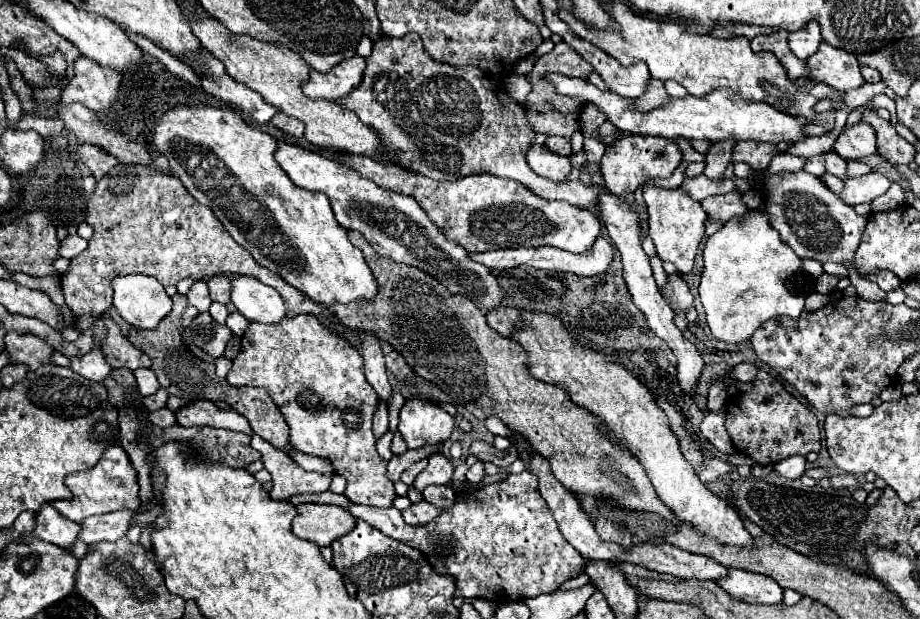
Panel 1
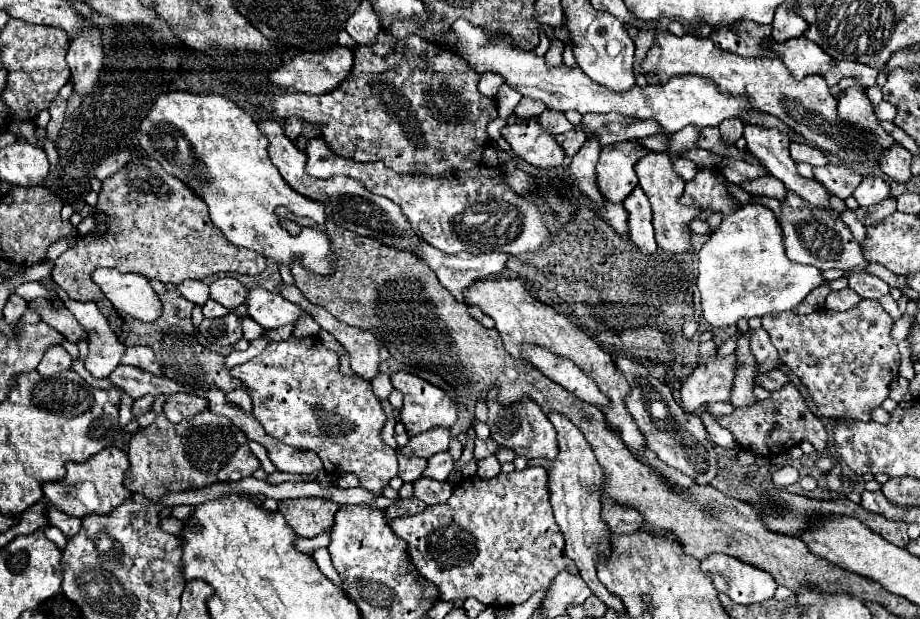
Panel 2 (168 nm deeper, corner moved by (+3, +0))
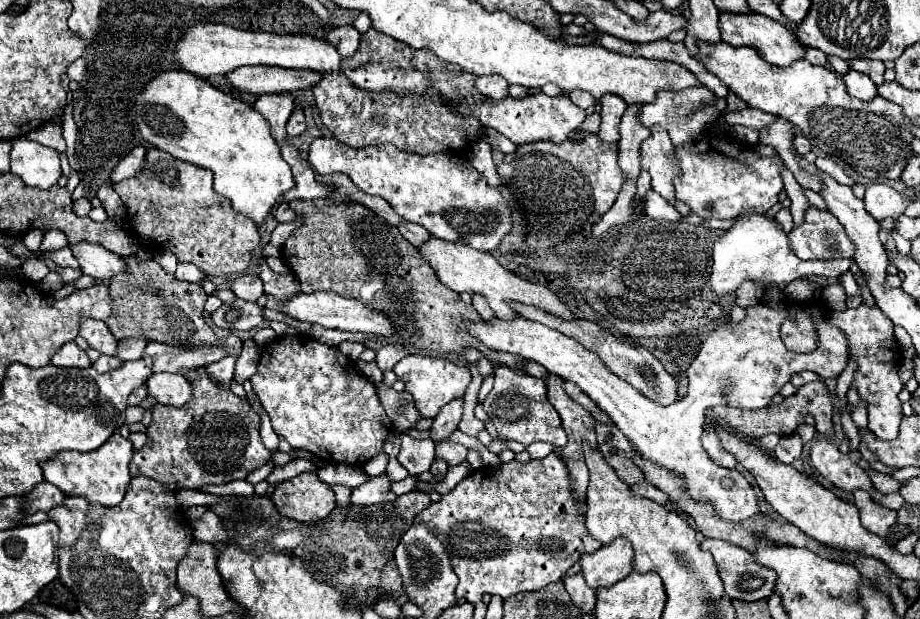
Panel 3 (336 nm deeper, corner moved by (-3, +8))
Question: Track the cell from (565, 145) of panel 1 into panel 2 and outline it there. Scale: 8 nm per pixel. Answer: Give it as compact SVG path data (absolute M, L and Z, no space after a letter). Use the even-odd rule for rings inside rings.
M567 131L557 135L557 141L565 149L565 155L573 157L581 149L581 145L587 141L587 135L583 131Z

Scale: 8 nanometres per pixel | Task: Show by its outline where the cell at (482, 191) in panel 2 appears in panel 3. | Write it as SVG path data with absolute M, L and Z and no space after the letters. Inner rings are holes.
M317 137L309 149L309 163L321 175L345 173L361 191L383 197L401 217L423 225L439 239L491 251L513 231L509 203L501 201L503 195L499 189L491 187L485 175L465 157L449 157L441 153L423 157L399 151L393 145L353 149L333 137Z

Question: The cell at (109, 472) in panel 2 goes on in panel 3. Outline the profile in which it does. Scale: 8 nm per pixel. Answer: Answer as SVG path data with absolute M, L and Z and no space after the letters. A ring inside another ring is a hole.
M113 433L109 441L105 441L99 449L91 453L79 453L79 451L63 451L51 461L43 461L41 469L45 475L45 481L57 485L65 495L69 497L85 497L89 503L99 505L119 505L123 501L123 495L129 487L131 475L129 475L129 461L133 457L133 445L129 439L121 437L119 433Z

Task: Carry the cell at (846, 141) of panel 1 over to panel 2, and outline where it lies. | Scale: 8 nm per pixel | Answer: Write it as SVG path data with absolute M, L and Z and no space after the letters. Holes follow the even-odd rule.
M849 87L839 95L839 117L851 119L851 123L861 125L863 131L877 135L882 147L889 148L895 141L889 133L885 132L879 120L875 119L875 115L869 109L873 109L869 97L865 95L865 91L857 87Z

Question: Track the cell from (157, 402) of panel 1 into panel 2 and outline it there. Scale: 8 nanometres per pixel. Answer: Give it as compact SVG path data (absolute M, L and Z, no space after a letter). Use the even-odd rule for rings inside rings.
M145 395L145 397L139 397L139 399L133 401L133 409L131 411L133 411L135 417L139 417L139 415L147 413L151 409L151 405L153 405L153 397L151 395Z

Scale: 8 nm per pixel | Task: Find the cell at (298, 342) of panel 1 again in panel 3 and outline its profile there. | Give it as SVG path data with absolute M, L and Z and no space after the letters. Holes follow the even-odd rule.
M309 335L277 337L261 351L257 373L251 377L253 391L257 393L263 409L267 411L277 435L283 435L291 447L305 449L327 463L361 465L383 453L383 445L391 431L391 419L379 401L377 389L371 381L361 377L337 347L315 341Z

